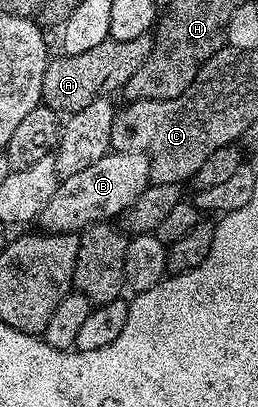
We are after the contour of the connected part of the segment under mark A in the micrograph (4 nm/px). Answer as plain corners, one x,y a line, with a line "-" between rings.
150,34
136,36
136,40
116,40
107,38
96,44
96,48
88,48
88,52
67,54
47,61
42,85
42,102
54,110
69,116
97,98
112,95
113,90
121,91
132,80
136,68
148,60
154,50
154,40

